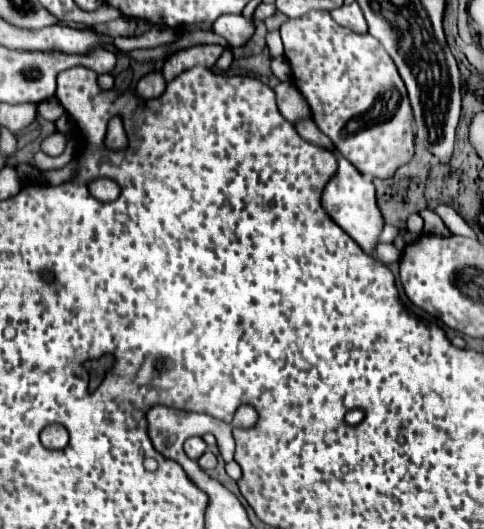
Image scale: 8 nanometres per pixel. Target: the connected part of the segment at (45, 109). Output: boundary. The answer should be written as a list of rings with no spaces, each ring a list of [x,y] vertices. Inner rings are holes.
[[[52,97],[52,99],[48,99],[48,101],[44,101],[44,103],[38,105],[38,113],[40,113],[42,117],[48,117],[48,121],[58,121],[58,119],[64,115],[64,109],[62,109],[62,105],[56,101],[56,97]]]

